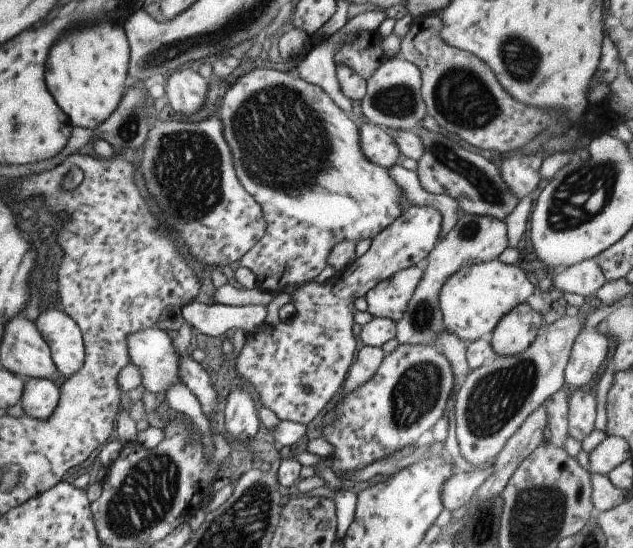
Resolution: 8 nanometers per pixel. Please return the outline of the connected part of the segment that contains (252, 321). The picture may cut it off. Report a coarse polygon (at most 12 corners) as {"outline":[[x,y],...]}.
{"outline":[[262,305],[182,307],[185,321],[206,336],[228,329],[253,332],[264,324]]}

